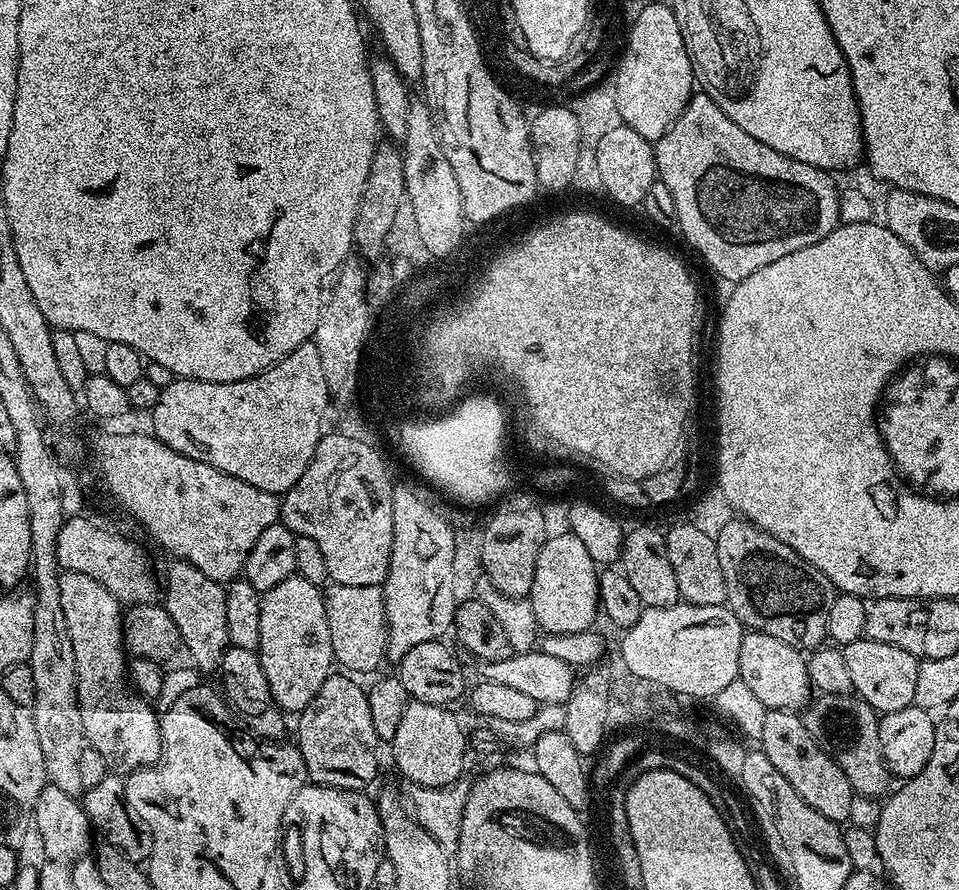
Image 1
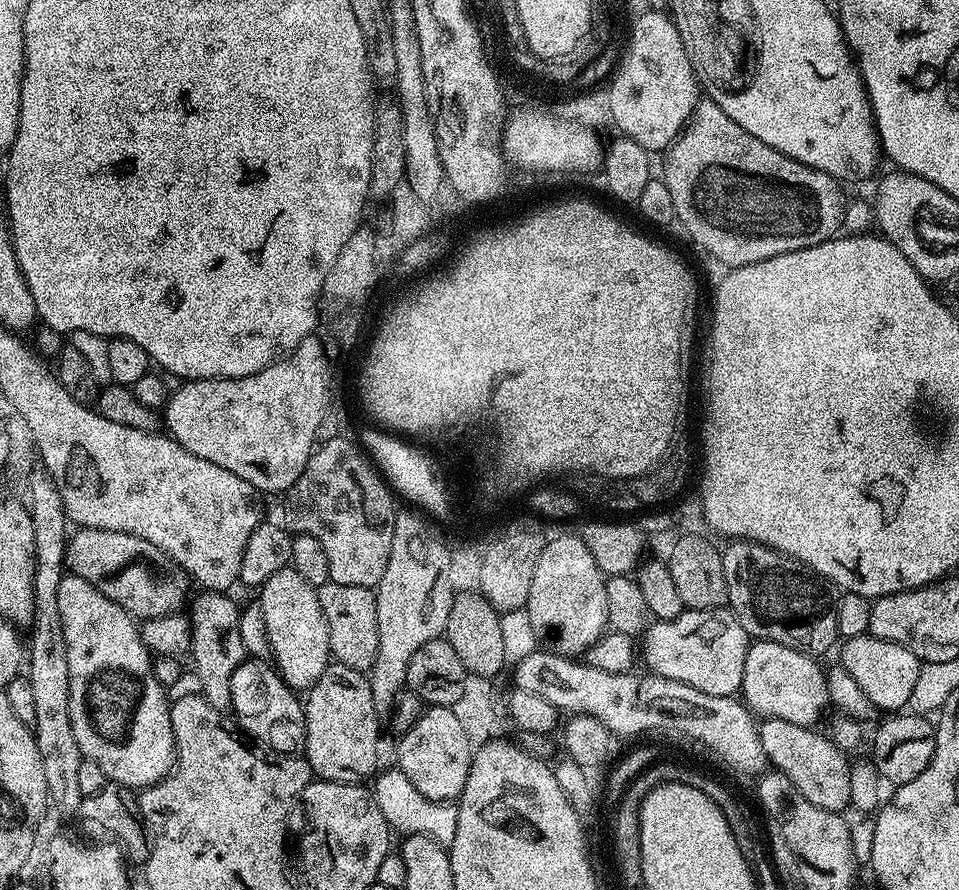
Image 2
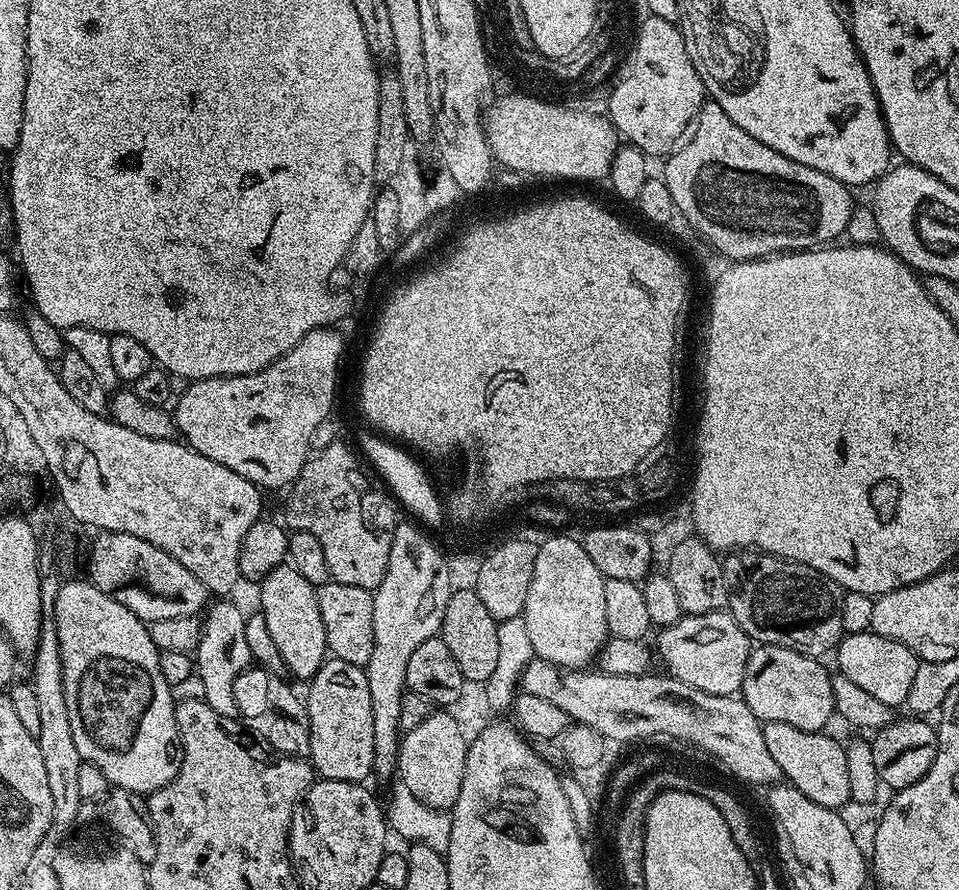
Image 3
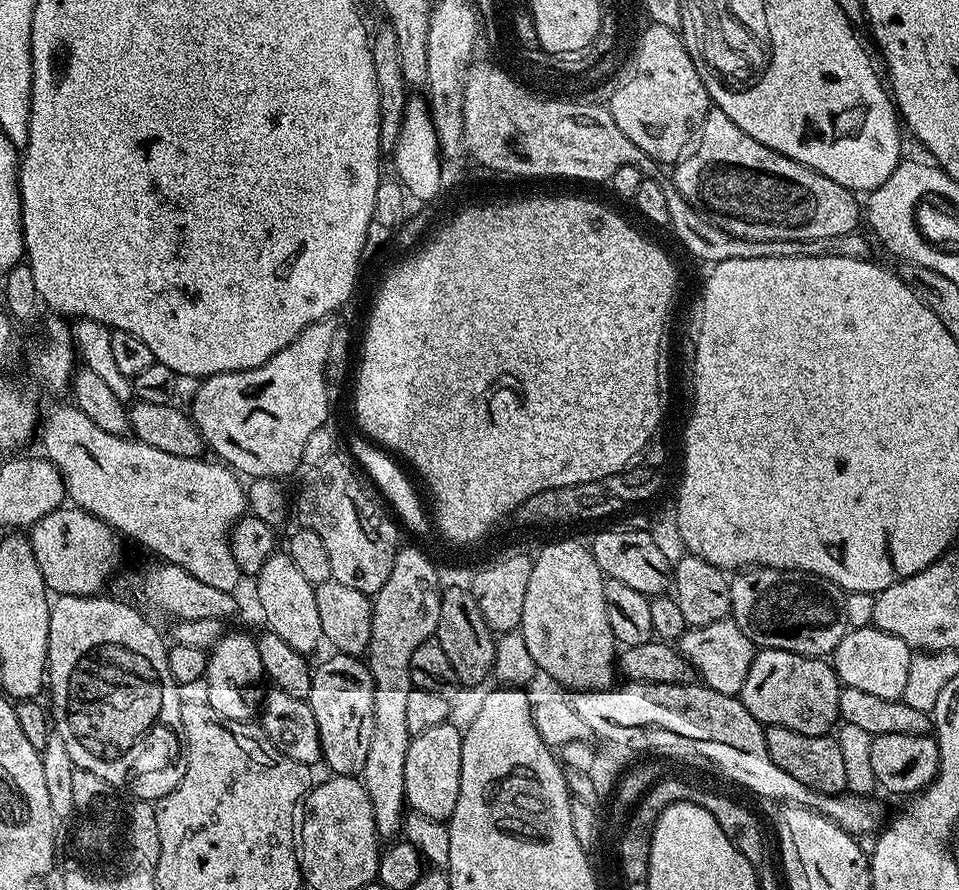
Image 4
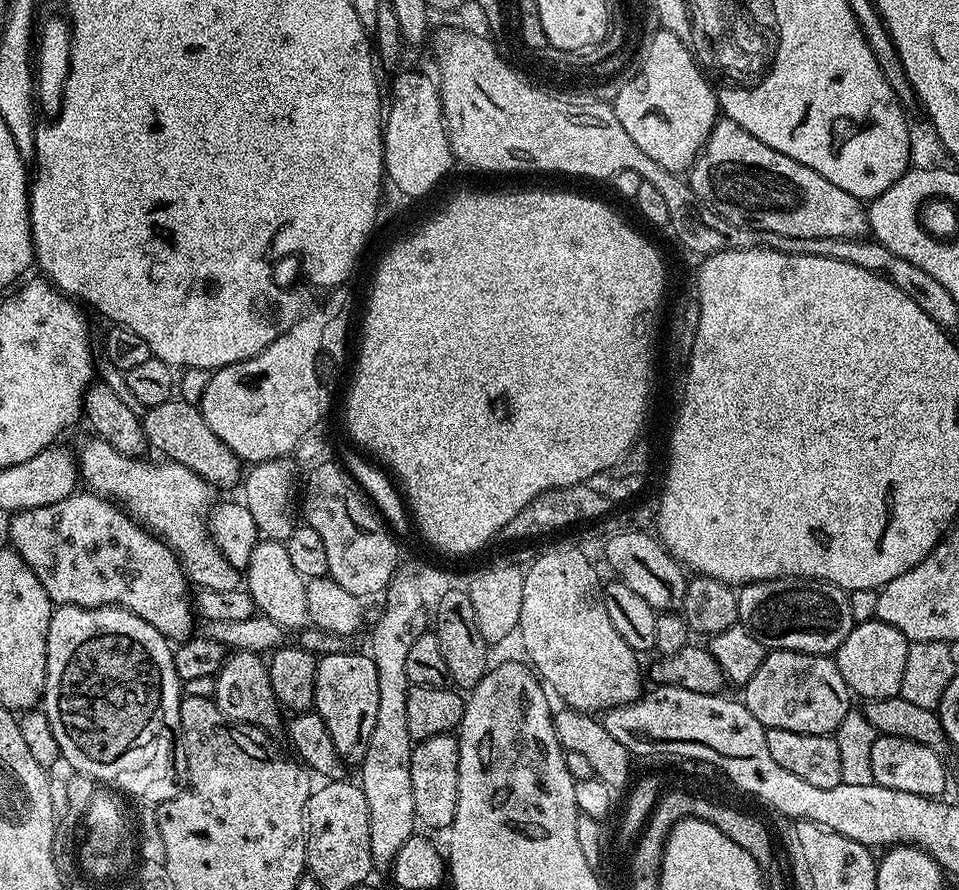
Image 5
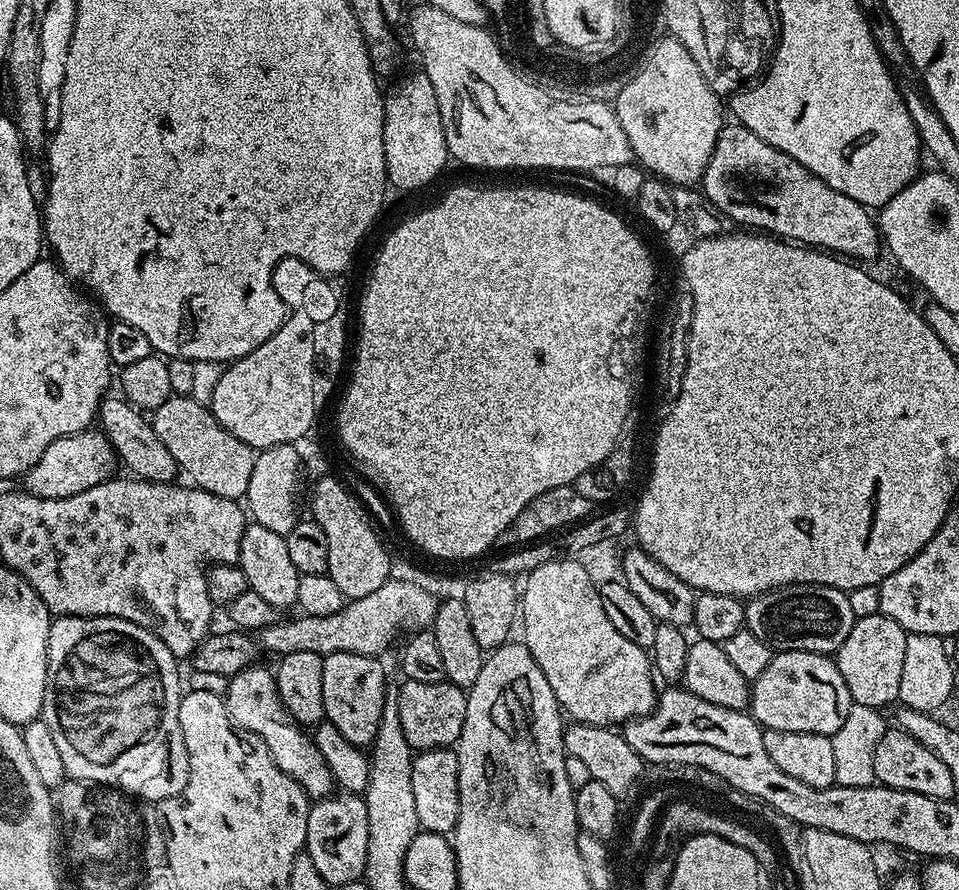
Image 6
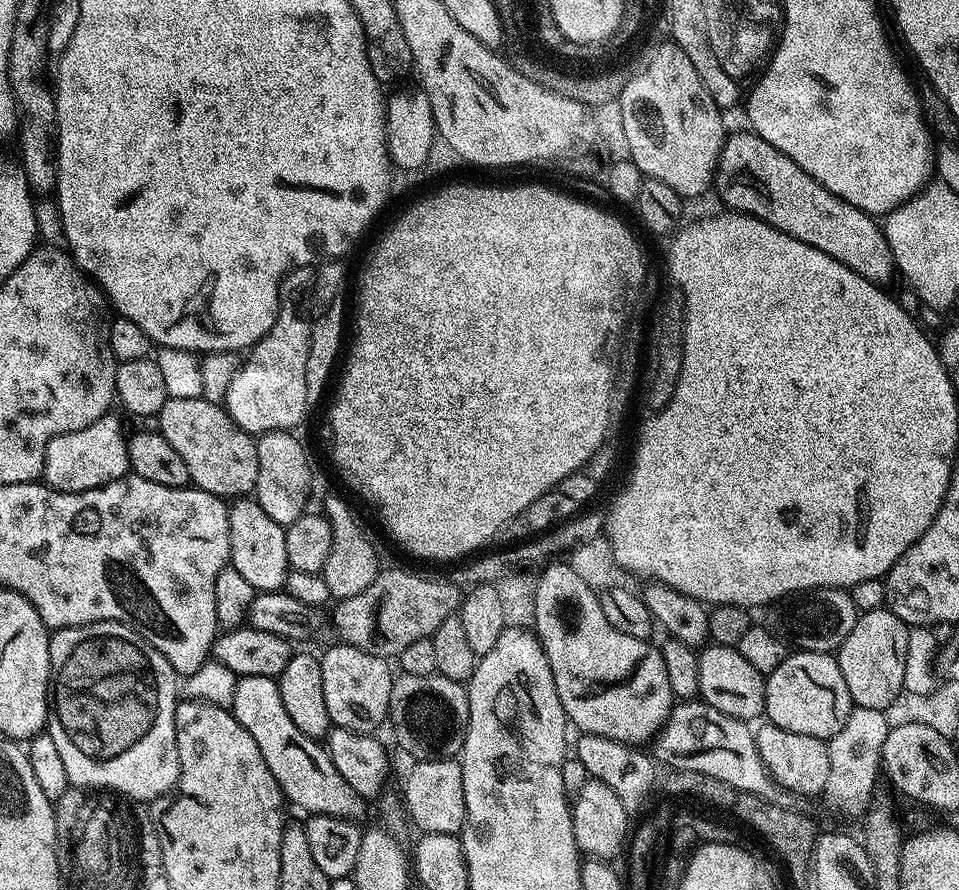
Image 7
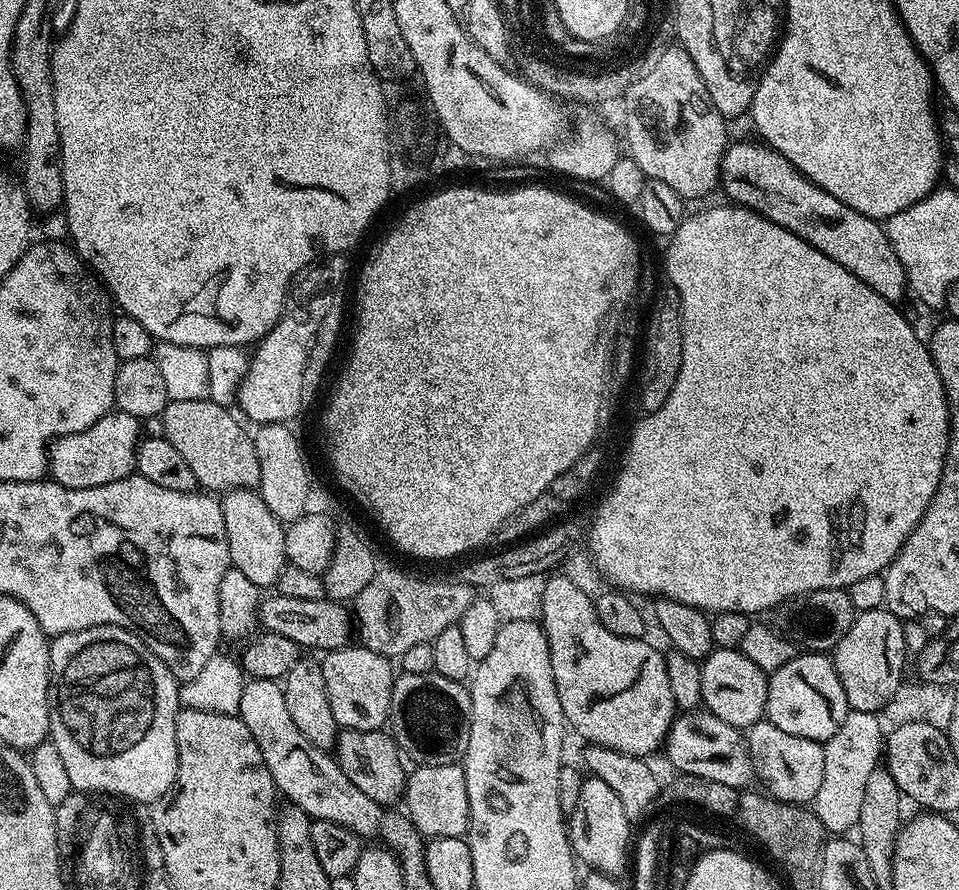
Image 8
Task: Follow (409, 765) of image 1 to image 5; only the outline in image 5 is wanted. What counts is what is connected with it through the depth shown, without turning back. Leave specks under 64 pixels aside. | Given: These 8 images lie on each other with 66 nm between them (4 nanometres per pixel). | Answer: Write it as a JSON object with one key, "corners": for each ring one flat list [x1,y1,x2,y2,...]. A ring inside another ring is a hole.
{"corners":[[438,734,419,741,410,758,410,786,414,790,417,821,428,828,447,830,454,822,458,806,458,754,460,741,452,734]]}

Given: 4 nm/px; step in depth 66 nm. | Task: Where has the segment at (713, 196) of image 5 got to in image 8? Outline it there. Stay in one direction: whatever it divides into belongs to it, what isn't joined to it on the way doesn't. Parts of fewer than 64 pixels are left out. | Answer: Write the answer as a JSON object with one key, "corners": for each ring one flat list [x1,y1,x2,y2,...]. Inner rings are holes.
{"corners":[[748,140,741,144,732,142,724,149,719,183,722,188,724,184,724,192,728,195,725,197,790,230,790,234,798,234,798,238,814,246,814,250,834,258,838,266,850,270,854,278,882,294,882,298,900,302,906,296,908,279,881,221,866,218,866,214,858,214,858,210,850,210,850,206,838,202,834,194,826,194,826,190,806,179,782,154,763,142,755,143]]}

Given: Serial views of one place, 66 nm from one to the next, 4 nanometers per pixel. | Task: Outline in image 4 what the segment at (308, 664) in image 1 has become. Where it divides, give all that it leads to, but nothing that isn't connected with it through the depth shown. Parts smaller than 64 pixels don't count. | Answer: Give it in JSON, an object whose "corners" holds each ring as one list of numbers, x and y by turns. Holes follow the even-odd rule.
{"corners":[[277,550,262,566,254,578,256,584,256,600,264,611,267,627,286,646,305,654,312,654,319,644,322,644,322,622,318,619,318,606,314,603,315,587,306,582,306,577,295,568,294,562,283,551]]}

